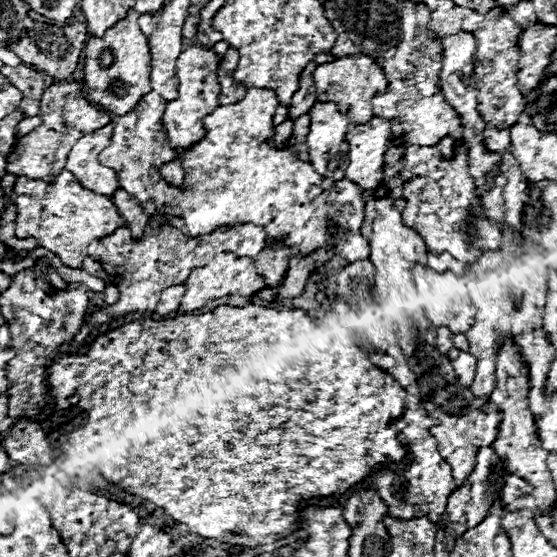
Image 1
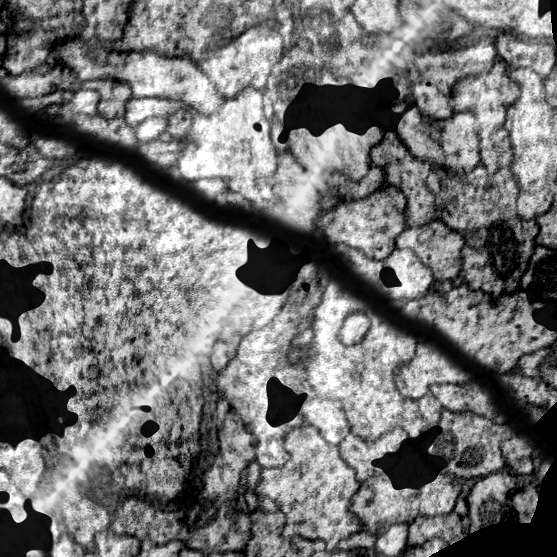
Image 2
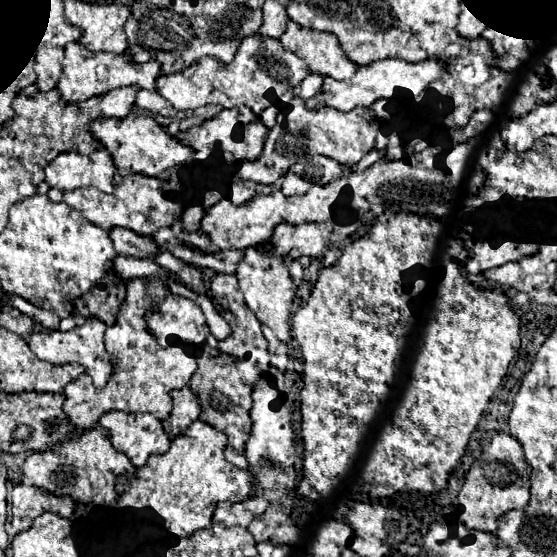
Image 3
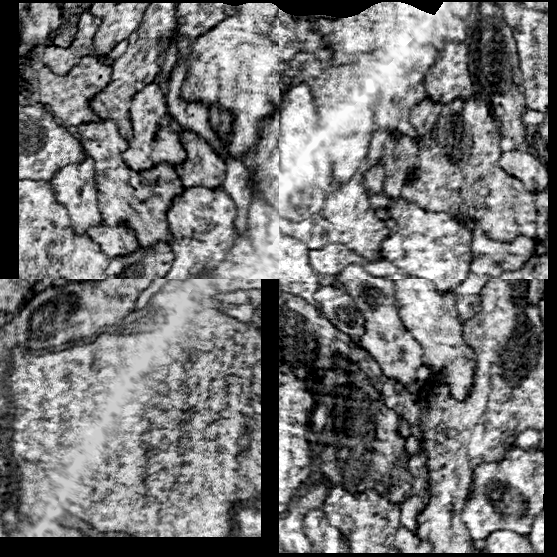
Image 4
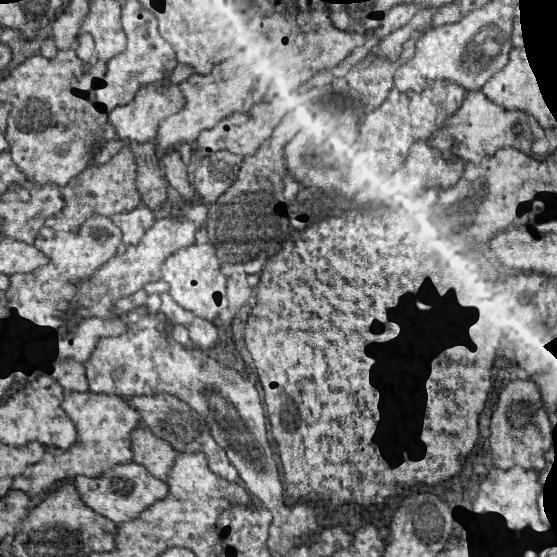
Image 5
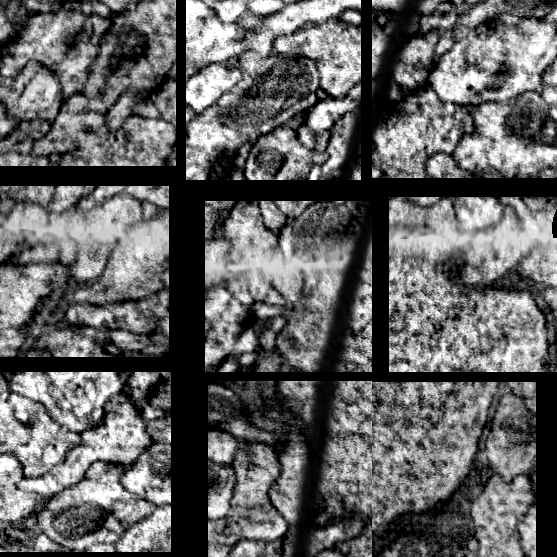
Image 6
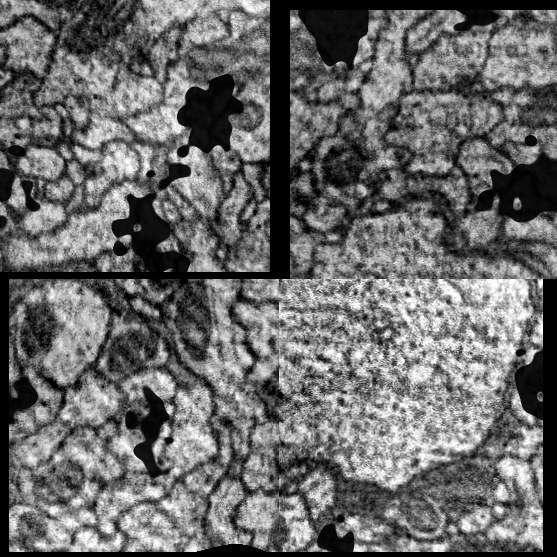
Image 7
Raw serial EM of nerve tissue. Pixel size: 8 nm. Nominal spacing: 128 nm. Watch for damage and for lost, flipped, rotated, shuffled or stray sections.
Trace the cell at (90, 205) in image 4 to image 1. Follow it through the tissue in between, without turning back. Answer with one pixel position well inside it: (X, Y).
(82, 163)

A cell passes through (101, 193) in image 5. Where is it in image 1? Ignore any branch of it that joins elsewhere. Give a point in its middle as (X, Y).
(461, 430)

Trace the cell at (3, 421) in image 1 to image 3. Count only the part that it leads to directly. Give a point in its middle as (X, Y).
(327, 541)

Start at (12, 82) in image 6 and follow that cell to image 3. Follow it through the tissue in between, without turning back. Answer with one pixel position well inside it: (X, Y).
(102, 29)

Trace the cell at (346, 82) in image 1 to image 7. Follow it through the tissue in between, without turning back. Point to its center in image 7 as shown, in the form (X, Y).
(40, 162)

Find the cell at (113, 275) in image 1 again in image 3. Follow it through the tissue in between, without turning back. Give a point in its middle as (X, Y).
(223, 382)

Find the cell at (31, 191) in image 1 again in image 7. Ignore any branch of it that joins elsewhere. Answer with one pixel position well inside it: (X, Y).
(193, 443)

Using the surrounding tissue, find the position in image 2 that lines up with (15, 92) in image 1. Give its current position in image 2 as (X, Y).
(434, 546)

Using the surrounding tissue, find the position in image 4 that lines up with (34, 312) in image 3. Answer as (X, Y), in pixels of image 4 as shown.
(176, 84)

